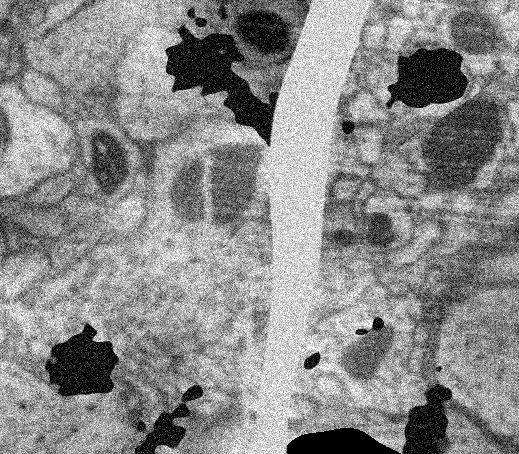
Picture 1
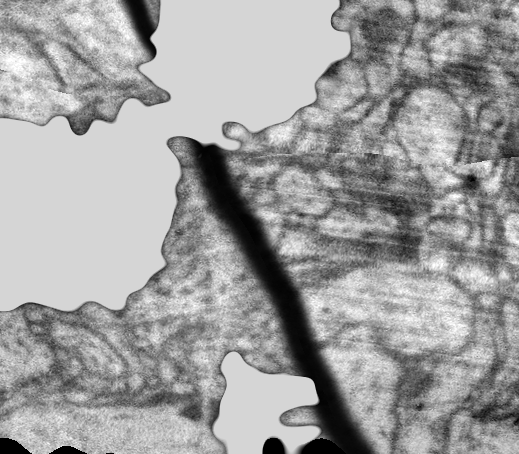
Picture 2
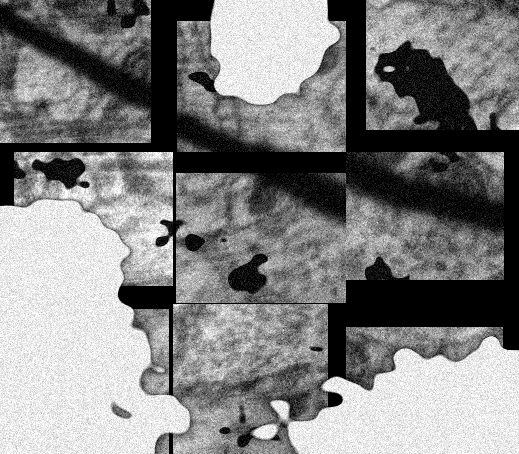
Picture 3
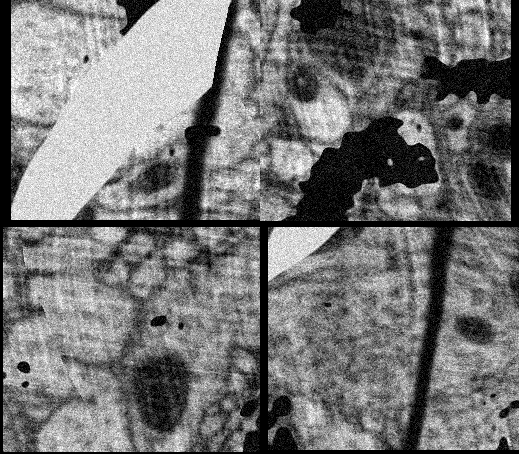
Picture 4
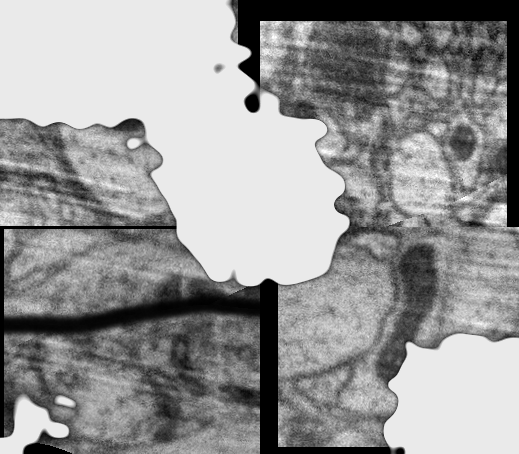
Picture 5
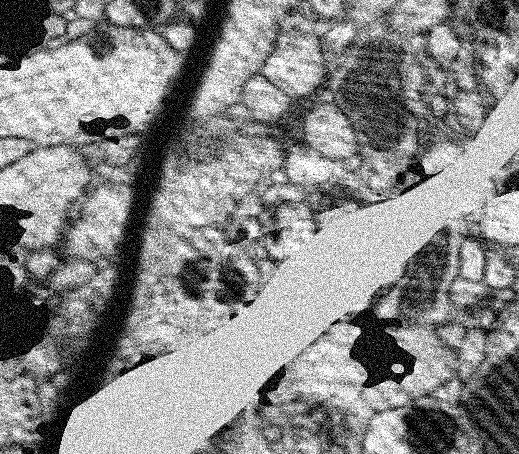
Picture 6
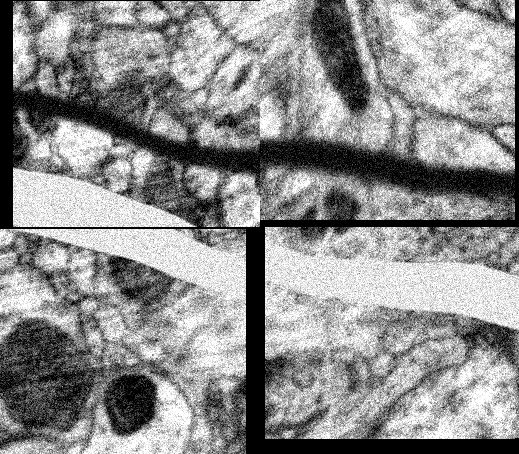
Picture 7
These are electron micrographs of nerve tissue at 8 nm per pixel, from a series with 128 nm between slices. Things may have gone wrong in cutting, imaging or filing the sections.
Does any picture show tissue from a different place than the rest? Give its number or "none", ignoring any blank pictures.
none

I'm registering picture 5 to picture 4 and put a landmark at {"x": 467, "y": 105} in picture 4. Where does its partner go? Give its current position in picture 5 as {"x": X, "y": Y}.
{"x": 478, "y": 119}

